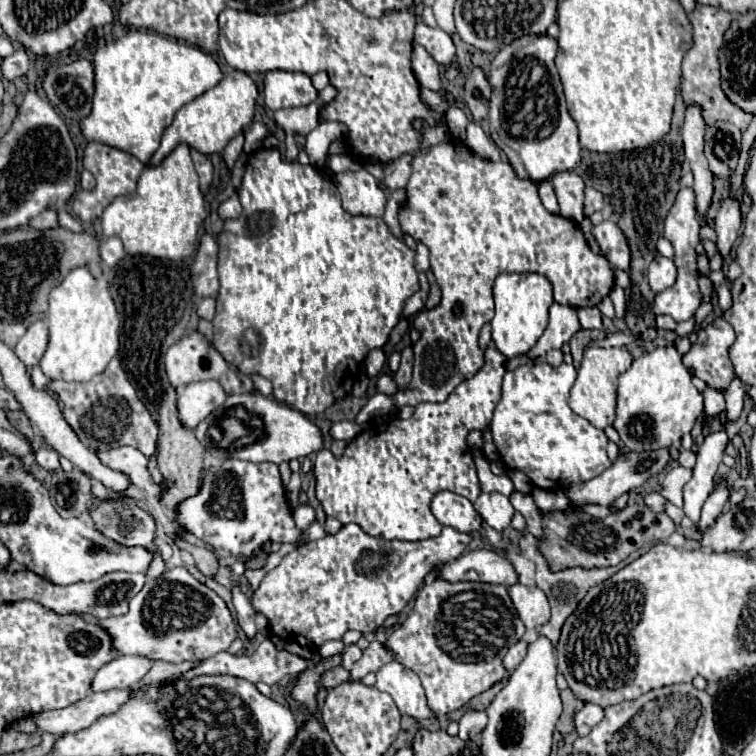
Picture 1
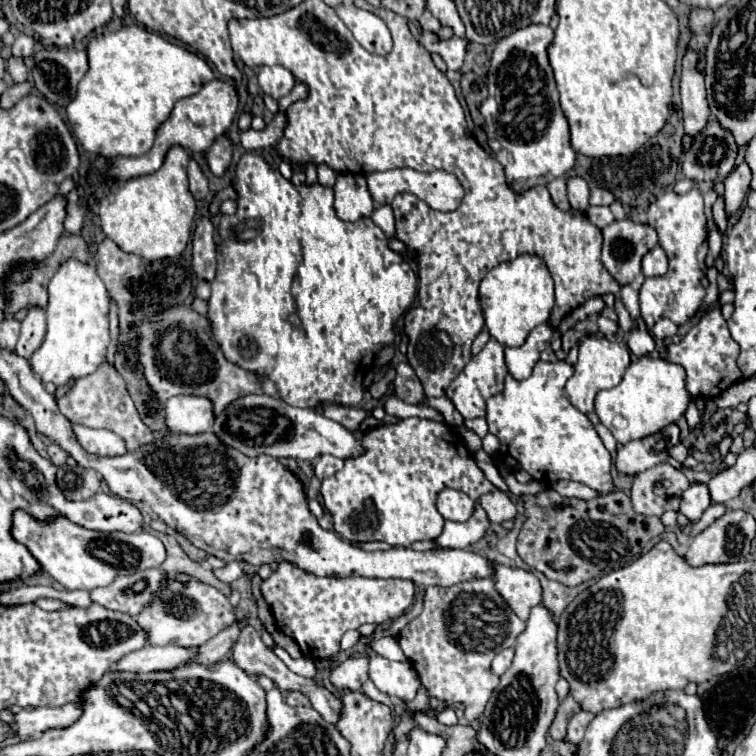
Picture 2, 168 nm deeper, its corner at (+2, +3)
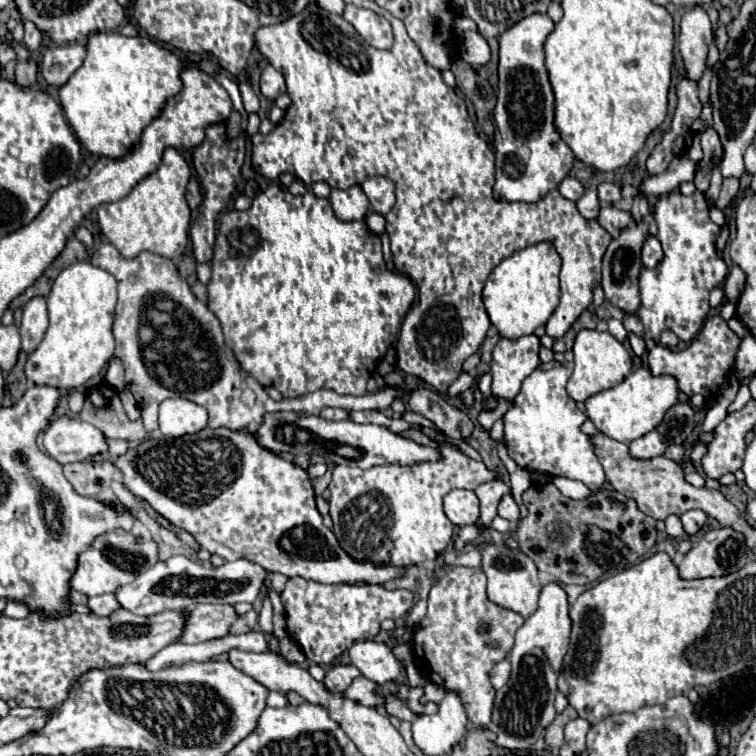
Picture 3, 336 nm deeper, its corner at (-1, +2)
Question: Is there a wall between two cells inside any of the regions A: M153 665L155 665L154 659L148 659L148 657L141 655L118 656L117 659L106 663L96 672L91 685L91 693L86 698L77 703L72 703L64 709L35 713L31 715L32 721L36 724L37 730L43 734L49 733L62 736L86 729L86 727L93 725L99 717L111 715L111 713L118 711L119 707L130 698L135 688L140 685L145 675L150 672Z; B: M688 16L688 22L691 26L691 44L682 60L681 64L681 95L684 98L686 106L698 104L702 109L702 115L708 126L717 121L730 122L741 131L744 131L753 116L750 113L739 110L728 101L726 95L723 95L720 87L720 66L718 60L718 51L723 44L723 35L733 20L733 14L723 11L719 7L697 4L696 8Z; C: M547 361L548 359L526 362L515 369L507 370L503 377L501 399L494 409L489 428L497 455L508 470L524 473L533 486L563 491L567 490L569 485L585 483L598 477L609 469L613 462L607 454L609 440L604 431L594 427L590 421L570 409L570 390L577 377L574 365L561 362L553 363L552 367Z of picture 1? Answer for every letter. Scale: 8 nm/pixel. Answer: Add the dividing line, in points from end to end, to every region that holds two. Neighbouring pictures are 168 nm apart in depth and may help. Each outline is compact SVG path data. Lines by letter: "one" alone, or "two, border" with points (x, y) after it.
A: two, border (134, 688), (116, 687), (91, 692)
B: one
C: one

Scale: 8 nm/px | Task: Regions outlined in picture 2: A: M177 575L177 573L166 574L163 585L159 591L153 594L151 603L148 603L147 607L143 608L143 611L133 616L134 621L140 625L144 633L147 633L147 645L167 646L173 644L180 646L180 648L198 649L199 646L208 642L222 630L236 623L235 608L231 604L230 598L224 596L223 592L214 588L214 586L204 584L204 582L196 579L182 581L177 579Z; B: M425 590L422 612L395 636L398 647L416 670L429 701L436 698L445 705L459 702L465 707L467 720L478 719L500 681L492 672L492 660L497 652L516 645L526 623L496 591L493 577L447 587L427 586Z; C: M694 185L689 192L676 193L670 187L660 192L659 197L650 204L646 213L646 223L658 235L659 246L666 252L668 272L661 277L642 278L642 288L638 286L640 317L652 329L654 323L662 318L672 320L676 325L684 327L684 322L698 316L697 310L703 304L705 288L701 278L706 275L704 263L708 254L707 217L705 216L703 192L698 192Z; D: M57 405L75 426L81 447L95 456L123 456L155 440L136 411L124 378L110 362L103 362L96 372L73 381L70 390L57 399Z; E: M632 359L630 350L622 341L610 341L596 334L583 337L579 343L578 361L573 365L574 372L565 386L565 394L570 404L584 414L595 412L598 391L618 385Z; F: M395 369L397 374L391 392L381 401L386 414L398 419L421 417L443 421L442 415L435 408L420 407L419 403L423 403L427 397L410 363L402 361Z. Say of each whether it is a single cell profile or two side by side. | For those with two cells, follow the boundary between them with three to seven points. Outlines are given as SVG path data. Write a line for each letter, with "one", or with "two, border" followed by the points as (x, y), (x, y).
A: one
B: one
C: one
D: two, border (75, 427), (82, 424), (109, 429), (123, 440), (129, 450)
E: one
F: two, border (391, 392), (407, 403), (418, 405)

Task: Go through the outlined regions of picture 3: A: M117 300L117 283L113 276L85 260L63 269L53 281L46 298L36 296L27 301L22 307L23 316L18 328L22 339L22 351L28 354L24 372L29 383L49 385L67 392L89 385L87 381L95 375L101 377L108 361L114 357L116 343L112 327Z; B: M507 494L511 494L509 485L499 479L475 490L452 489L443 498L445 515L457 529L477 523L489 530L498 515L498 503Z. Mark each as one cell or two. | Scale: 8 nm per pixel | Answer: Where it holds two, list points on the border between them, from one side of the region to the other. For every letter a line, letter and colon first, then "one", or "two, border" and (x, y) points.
A: two, border (46, 298), (46, 330), (37, 346), (27, 353)
B: two, border (474, 490), (474, 494), (479, 499), (479, 515), (476, 522)

